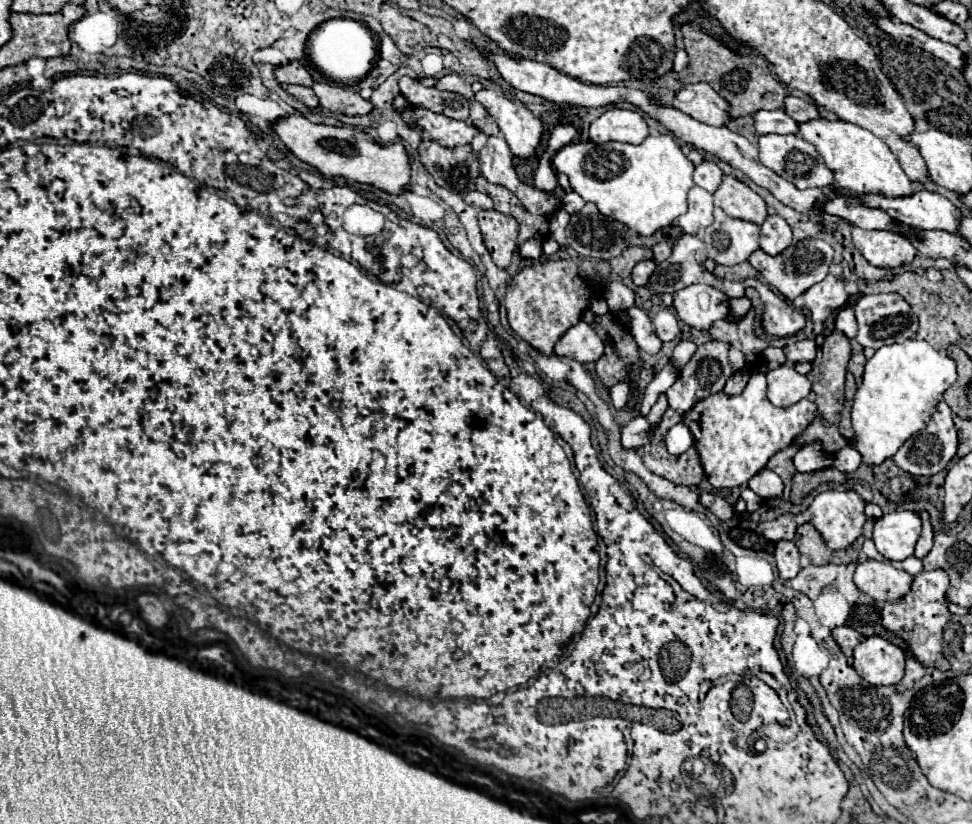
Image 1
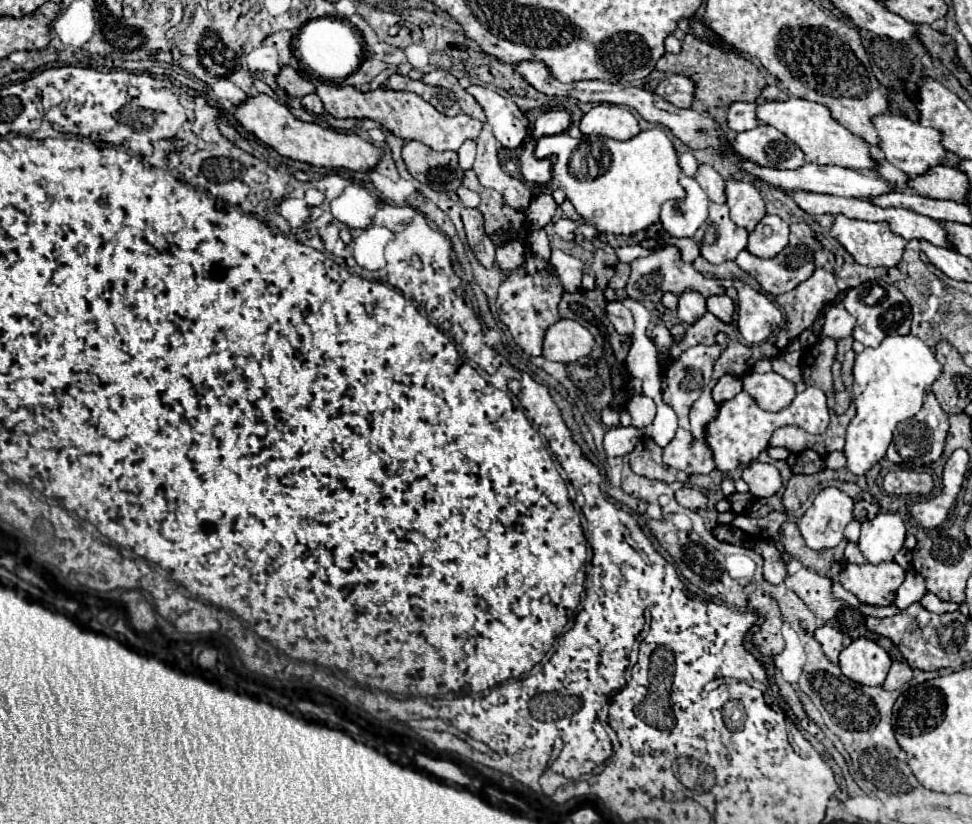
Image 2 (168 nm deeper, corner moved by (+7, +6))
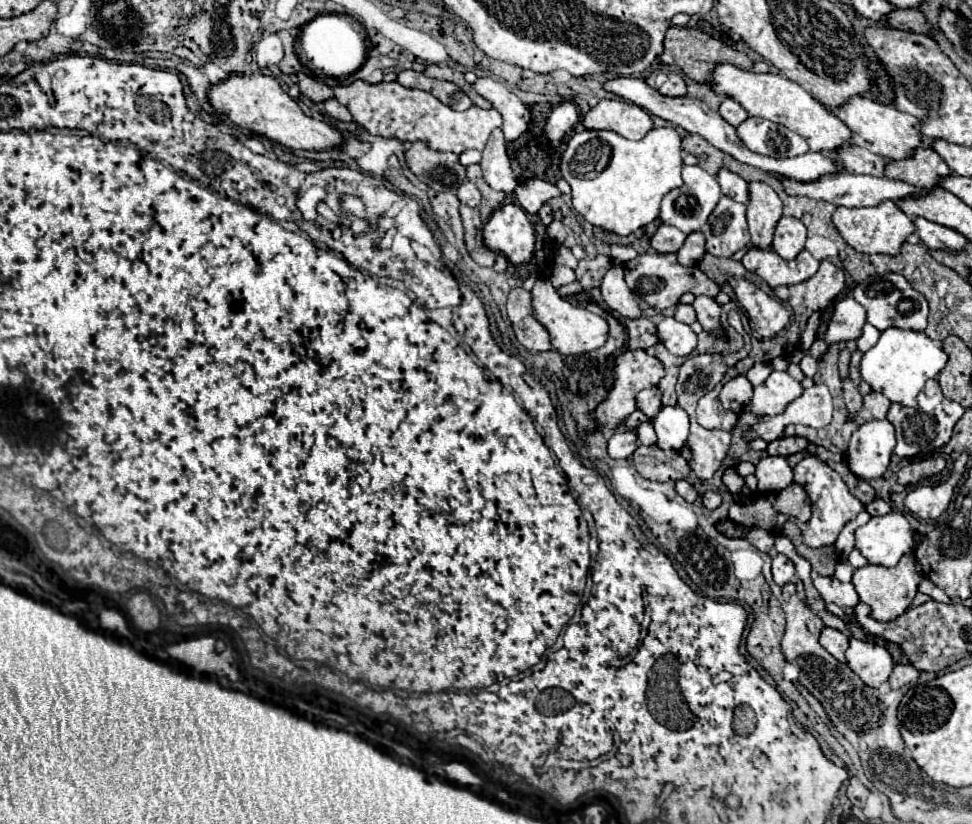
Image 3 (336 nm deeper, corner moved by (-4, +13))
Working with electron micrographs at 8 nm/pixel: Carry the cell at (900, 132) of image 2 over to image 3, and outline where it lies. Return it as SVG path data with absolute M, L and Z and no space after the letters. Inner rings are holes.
M856 97L856 99L850 99L848 105L832 109L832 113L852 129L852 139L850 139L852 145L878 153L884 159L890 159L890 161L906 159L914 155L914 151L922 145L922 133L918 131L918 119L898 111L892 105L882 105L866 97Z

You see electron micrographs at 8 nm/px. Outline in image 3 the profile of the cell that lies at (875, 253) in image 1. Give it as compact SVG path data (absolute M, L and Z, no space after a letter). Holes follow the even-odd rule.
M884 201L876 207L838 207L832 215L834 227L840 231L844 241L866 255L900 255L906 239L916 231L914 221L894 203Z

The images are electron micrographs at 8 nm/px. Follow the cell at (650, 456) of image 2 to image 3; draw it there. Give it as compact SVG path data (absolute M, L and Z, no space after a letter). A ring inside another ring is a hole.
M640 445L634 451L634 467L652 481L676 481L690 475L688 461L678 451L662 451L658 445Z

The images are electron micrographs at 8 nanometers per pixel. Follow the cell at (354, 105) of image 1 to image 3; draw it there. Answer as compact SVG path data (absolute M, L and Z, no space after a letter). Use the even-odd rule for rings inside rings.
M354 81L352 85L336 85L334 97L352 113L354 121L366 127L372 135L394 137L400 141L424 139L436 151L454 151L458 155L466 149L482 151L490 133L502 125L502 115L496 109L480 109L472 105L468 111L458 113L442 101L438 101L432 93L402 87L398 81L382 81L378 85Z

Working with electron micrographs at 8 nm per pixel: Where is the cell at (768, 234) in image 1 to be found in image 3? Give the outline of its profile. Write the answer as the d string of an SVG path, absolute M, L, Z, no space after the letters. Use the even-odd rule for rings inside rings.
M782 217L774 231L772 249L782 259L794 259L802 249L806 241L806 227L796 217Z

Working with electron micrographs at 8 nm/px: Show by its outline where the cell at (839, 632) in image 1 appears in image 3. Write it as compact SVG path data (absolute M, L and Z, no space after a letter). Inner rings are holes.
M824 627L822 635L820 635L820 643L822 643L822 647L824 647L828 653L832 653L840 663L846 661L844 653L846 653L846 649L848 649L850 639L848 639L842 631L832 629L832 627Z

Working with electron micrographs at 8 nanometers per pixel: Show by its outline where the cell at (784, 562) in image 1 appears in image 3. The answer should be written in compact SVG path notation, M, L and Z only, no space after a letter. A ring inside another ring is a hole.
M774 553L772 555L772 575L778 585L786 585L794 581L794 563L786 555Z

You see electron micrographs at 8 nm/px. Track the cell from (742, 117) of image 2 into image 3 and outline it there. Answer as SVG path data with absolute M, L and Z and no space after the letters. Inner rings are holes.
M726 97L726 99L722 101L718 113L720 113L730 125L734 125L734 127L738 127L738 123L742 123L742 121L746 121L746 119L750 117L748 111L746 111L738 101L734 101L734 99L730 99L730 97Z

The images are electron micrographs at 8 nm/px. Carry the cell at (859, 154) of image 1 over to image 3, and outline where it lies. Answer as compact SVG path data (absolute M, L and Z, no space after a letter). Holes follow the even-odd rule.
M724 63L714 71L712 89L720 95L730 95L736 99L750 115L770 119L800 133L808 141L810 151L838 151L840 147L850 145L850 127L846 127L846 123L842 123L830 109L822 107L822 103L818 103L818 99L814 99L814 95L810 95L810 91L806 91L800 83L794 83L784 75L758 75L754 71L742 71L730 63Z

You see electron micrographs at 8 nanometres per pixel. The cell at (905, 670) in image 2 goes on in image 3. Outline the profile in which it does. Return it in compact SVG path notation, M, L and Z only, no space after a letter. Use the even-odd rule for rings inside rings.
M896 663L888 683L890 683L890 687L892 687L892 689L900 689L900 687L908 685L910 681L916 681L916 679L918 679L918 675L920 675L920 671L918 671L918 669L914 669L910 663Z

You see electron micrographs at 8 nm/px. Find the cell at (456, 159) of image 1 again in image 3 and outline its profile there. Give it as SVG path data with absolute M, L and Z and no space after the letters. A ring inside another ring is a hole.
M414 141L412 147L406 151L406 165L412 169L412 173L416 173L434 191L456 193L458 187L466 181L466 167L458 161L456 153L434 151L428 147L428 143L422 143L422 141Z

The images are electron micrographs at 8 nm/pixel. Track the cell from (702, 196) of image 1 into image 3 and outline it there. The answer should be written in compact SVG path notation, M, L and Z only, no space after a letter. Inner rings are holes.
M684 167L682 169L682 179L684 185L678 189L672 189L664 199L662 199L662 207L660 207L660 219L666 225L678 227L680 231L694 233L700 231L700 227L706 223L708 215L714 211L714 207L718 205L722 193L720 193L720 185L716 181L714 175L710 175L708 171L704 171L702 167Z

